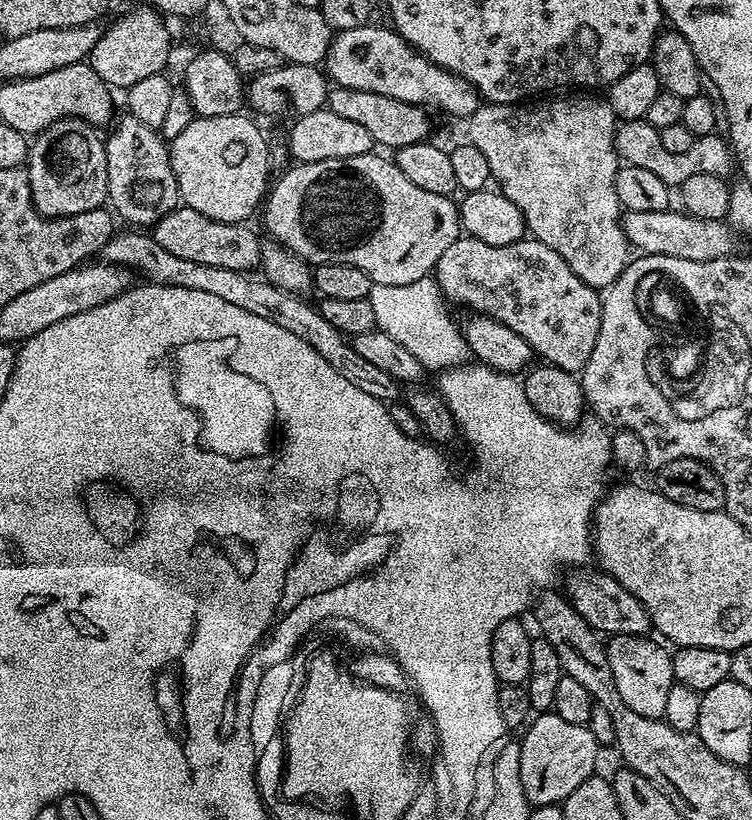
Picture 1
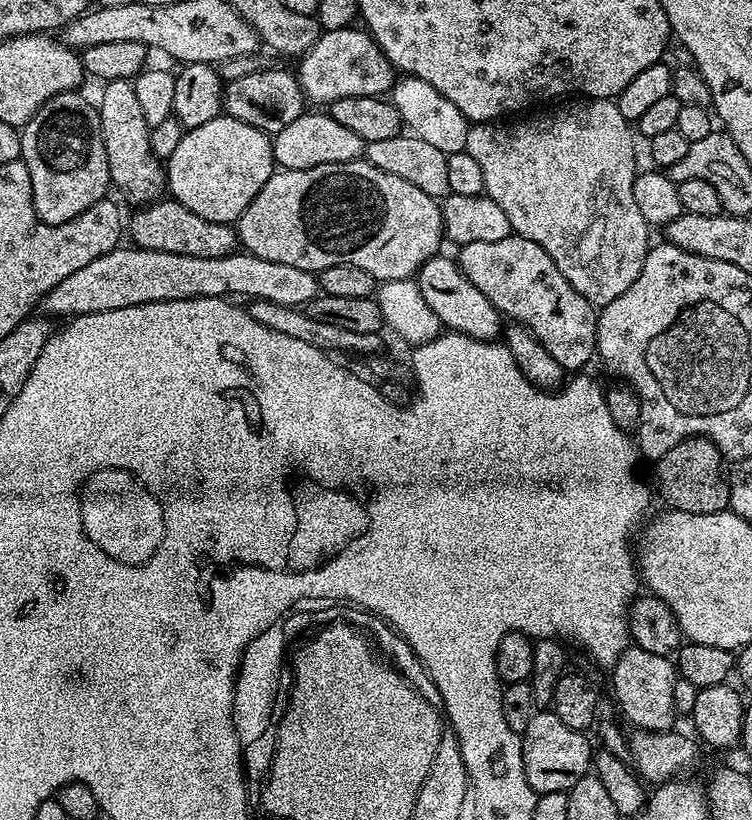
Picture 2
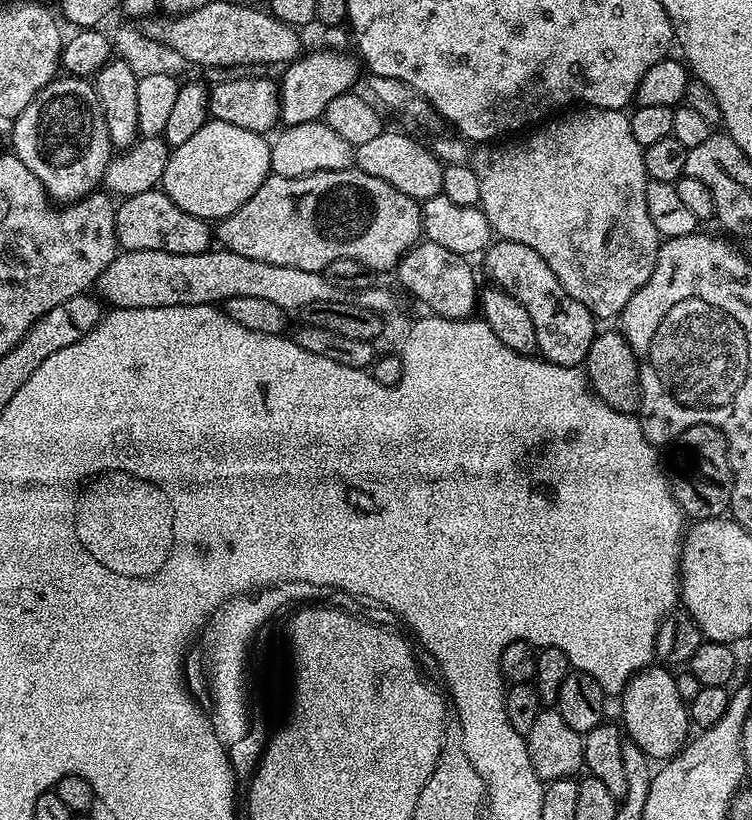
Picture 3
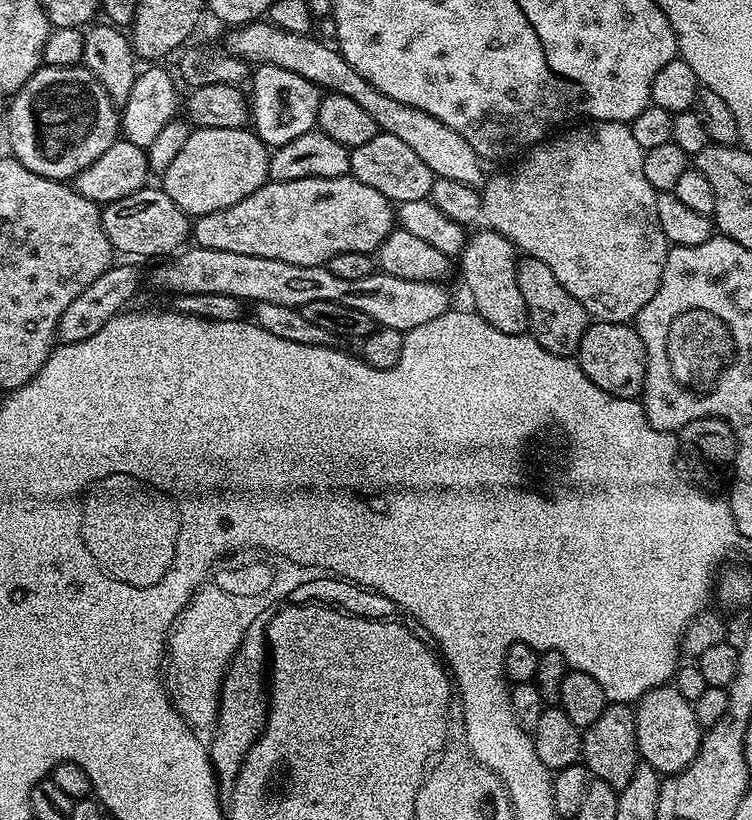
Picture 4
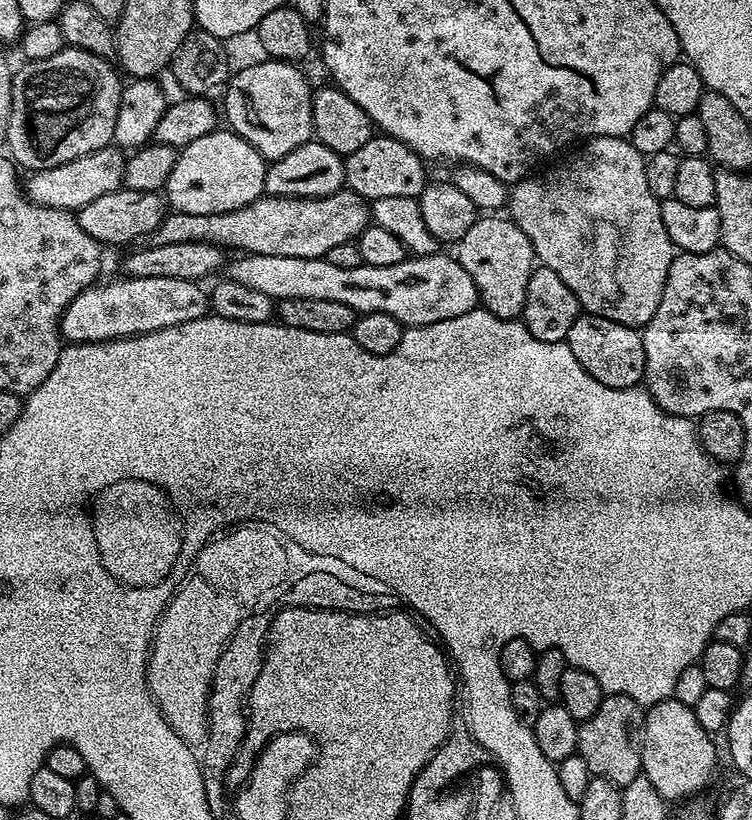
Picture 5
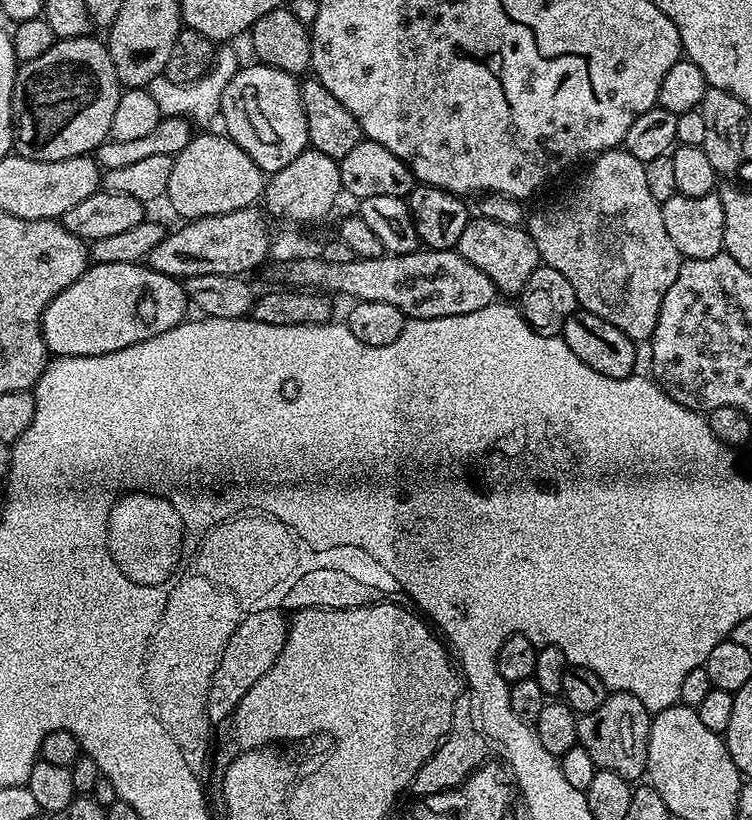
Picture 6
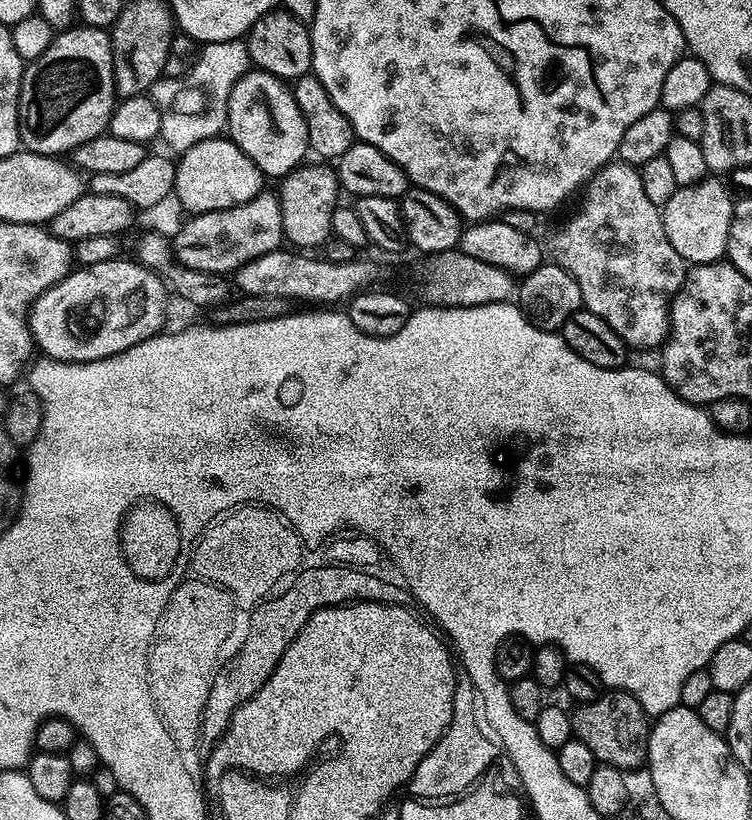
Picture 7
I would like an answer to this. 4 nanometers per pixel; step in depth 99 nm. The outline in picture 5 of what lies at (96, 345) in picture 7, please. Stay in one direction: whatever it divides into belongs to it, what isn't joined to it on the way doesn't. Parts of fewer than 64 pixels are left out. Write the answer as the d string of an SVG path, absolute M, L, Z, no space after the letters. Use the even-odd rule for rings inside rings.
M137 276L119 279L86 289L66 306L64 317L60 320L60 335L65 341L75 345L93 344L99 340L123 340L125 336L141 336L209 315L209 293L203 292L197 281Z

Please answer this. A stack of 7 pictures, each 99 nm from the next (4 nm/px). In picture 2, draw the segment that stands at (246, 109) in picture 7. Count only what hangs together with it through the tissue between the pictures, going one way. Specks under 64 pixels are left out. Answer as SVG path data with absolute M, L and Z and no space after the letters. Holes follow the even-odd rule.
M360 26L342 30L321 31L314 46L299 57L298 79L304 92L305 101L316 106L327 106L338 102L338 98L355 96L379 96L391 93L398 79L397 69L392 67L386 54L376 40Z

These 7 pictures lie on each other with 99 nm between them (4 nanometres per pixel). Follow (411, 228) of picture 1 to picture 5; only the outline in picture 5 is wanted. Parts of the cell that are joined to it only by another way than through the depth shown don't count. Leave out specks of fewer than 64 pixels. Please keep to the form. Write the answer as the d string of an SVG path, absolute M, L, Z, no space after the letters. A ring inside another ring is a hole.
M341 190L329 196L319 196L313 200L302 200L298 196L269 196L255 200L253 204L242 206L233 212L222 214L186 214L169 211L163 222L146 238L147 247L166 246L178 242L206 242L221 250L237 248L240 254L278 254L290 258L322 258L326 250L342 246L347 240L355 241L370 224L370 204L357 192Z

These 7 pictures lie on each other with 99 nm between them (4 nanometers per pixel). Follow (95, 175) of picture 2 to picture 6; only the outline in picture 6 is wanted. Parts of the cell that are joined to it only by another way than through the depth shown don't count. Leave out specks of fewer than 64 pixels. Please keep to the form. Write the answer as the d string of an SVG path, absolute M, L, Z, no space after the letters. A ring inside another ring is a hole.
M89 34L57 39L50 50L42 54L42 58L26 60L19 65L12 95L14 144L19 155L42 162L58 162L95 153L111 137L114 110L118 107L122 85L108 53L107 43L94 37Z

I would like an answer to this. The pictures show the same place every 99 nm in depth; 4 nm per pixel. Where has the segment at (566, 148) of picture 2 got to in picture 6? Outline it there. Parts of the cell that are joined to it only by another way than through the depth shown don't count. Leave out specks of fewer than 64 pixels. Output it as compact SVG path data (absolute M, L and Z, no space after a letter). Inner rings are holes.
M620 146L599 153L592 162L588 173L577 182L568 200L562 201L557 208L534 213L526 223L526 230L532 235L534 246L538 246L541 261L547 267L558 270L574 286L576 299L583 311L593 312L618 326L633 342L647 341L655 332L656 319L660 316L656 288L664 288L664 284L674 282L680 273L682 257L674 242L670 242L670 234L666 234L661 201L656 200L646 186L644 163Z

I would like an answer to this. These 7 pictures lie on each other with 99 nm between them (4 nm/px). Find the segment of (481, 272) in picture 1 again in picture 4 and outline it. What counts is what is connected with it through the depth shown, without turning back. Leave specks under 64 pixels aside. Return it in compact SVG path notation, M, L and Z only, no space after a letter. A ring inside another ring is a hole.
M524 256L519 261L516 269L516 281L522 290L522 298L526 298L526 310L528 311L528 327L532 339L537 340L542 347L550 350L550 354L555 356L572 356L582 342L582 334L587 330L590 323L588 312L554 278L550 266L546 262L538 262L538 258L533 256Z

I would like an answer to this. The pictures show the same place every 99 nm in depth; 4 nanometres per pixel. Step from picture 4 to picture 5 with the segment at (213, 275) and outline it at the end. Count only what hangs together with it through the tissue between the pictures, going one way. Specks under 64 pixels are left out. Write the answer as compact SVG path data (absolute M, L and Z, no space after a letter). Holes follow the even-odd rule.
M240 254L226 264L227 279L258 290L275 302L286 298L323 298L329 302L346 302L358 314L390 314L408 328L458 318L477 307L474 278L462 270L451 255L412 256L394 266L370 266L363 263L354 270L342 270L323 258L290 258L278 254Z

